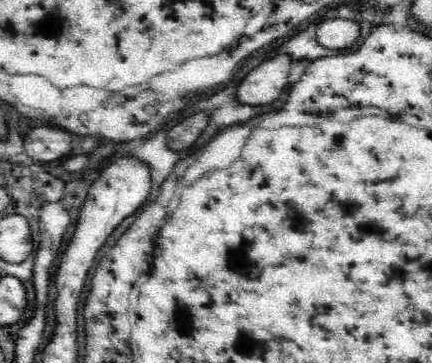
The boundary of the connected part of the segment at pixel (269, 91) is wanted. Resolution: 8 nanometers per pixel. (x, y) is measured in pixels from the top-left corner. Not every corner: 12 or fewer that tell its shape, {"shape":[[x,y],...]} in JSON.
{"shape":[[289,55],[249,72],[234,98],[251,106],[271,104],[289,83]]}

